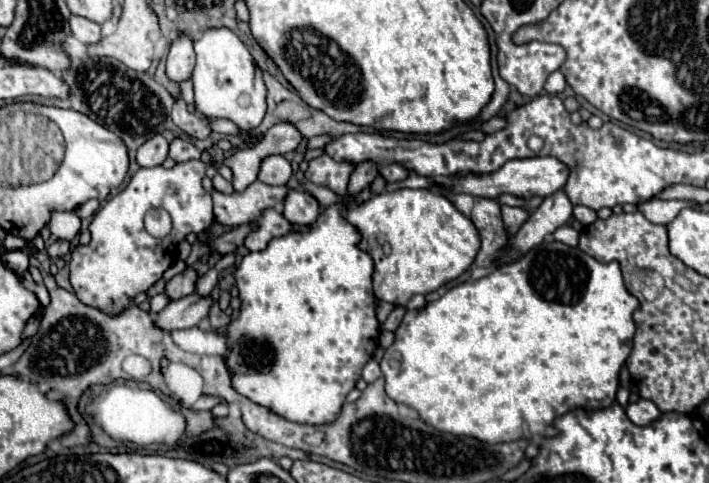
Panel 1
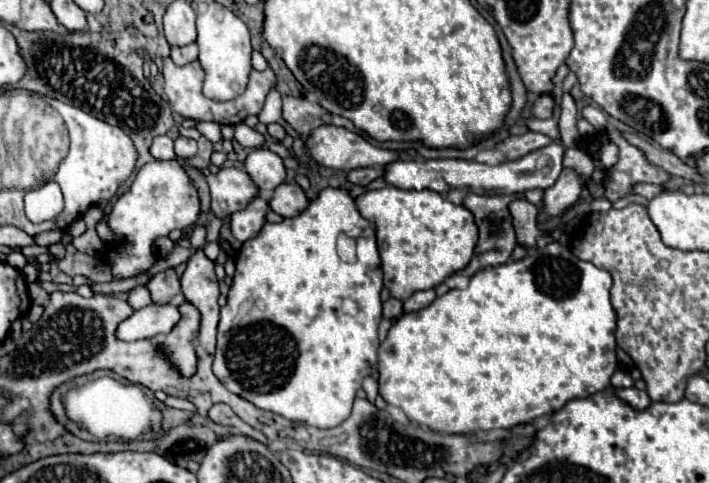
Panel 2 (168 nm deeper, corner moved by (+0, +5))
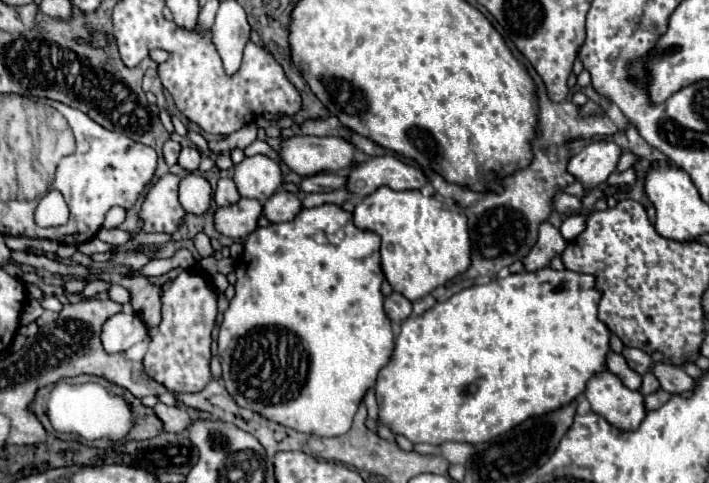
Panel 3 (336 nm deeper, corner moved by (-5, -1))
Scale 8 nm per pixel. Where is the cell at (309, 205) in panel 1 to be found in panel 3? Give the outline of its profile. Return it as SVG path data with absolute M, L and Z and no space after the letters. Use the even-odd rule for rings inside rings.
M285 190L275 192L265 204L263 204L263 216L269 222L289 222L295 218L295 214L301 210L301 200Z

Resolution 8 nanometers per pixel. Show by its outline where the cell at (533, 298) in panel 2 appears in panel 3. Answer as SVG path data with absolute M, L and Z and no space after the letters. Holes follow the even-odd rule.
M543 268L537 272L519 272L511 274L505 280L489 282L489 284L475 284L471 288L465 288L457 294L453 294L445 302L437 302L431 310L409 316L401 322L401 332L395 340L395 350L391 362L379 372L377 384L375 384L375 396L379 404L379 422L387 426L393 434L405 436L413 444L433 444L441 446L445 442L467 442L467 444L481 444L489 442L491 438L505 434L507 430L515 428L519 422L535 416L535 414L547 414L547 410L557 410L559 406L565 406L567 402L575 400L583 390L587 380L601 372L605 368L605 356L609 352L609 328L599 322L597 318L597 302L601 294L595 290L595 278L585 274L575 274L571 270L553 270Z

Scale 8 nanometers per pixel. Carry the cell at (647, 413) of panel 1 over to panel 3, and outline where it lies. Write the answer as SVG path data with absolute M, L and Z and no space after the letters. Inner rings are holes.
M609 370L595 374L587 382L585 396L595 414L607 418L619 430L637 430L645 418L643 394L629 390L619 376Z

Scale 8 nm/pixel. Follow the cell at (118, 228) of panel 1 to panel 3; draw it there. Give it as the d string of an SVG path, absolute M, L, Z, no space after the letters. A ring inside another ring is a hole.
M165 174L151 186L139 212L145 232L175 232L179 228L185 210L177 200L177 186L179 178L173 174Z

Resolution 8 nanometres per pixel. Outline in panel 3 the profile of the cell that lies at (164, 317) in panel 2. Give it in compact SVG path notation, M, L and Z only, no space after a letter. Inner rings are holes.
M131 312L113 314L111 318L105 320L101 328L101 344L107 354L125 352L127 348L145 340L147 336L149 336L147 326L143 326L143 322L139 322L139 318L135 318L135 314Z

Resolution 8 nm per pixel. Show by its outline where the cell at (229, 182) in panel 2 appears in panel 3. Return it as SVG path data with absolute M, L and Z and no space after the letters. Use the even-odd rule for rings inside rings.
M225 176L225 178L219 178L217 182L217 188L213 192L213 200L219 204L219 206L231 206L231 202L237 202L241 196L239 192L235 190L235 182Z

